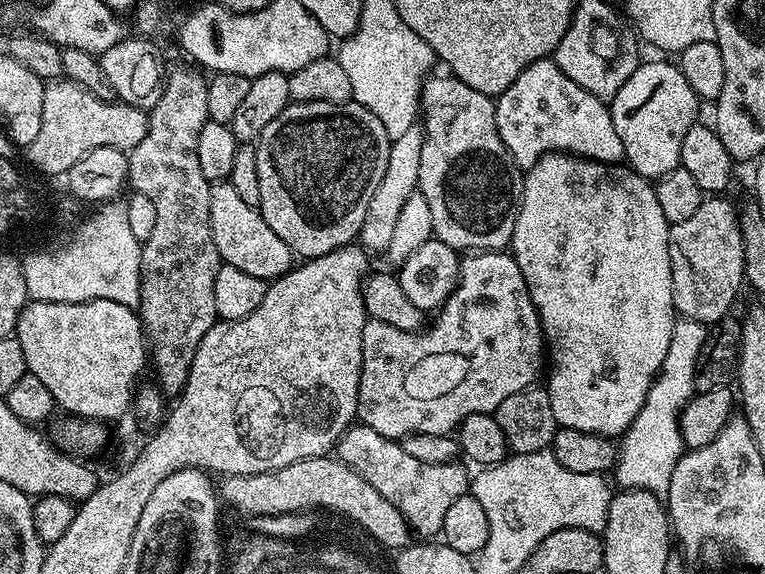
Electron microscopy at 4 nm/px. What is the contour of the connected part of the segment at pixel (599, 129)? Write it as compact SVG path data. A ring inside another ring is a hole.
M555 59L539 60L506 89L496 101L496 129L522 170L533 168L547 152L567 152L600 160L603 164L620 164L624 160L622 138L614 130L611 107L594 94L570 82Z

